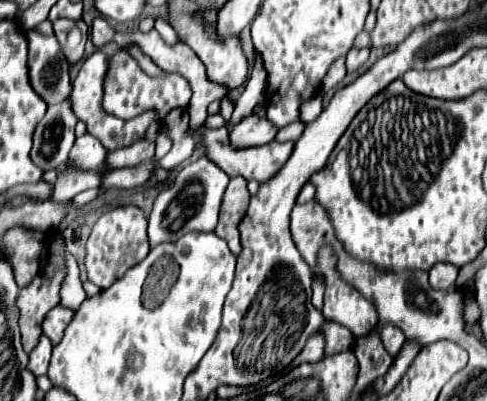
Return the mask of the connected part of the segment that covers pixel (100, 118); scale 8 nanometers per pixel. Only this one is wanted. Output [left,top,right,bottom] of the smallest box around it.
[72,50,156,150]

